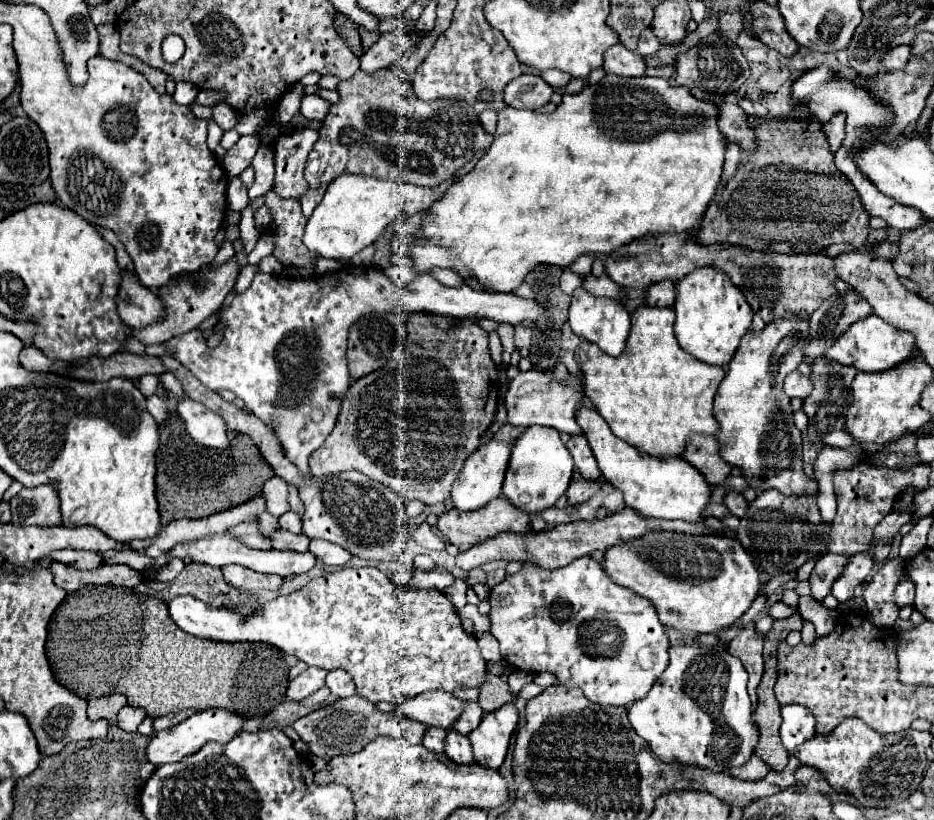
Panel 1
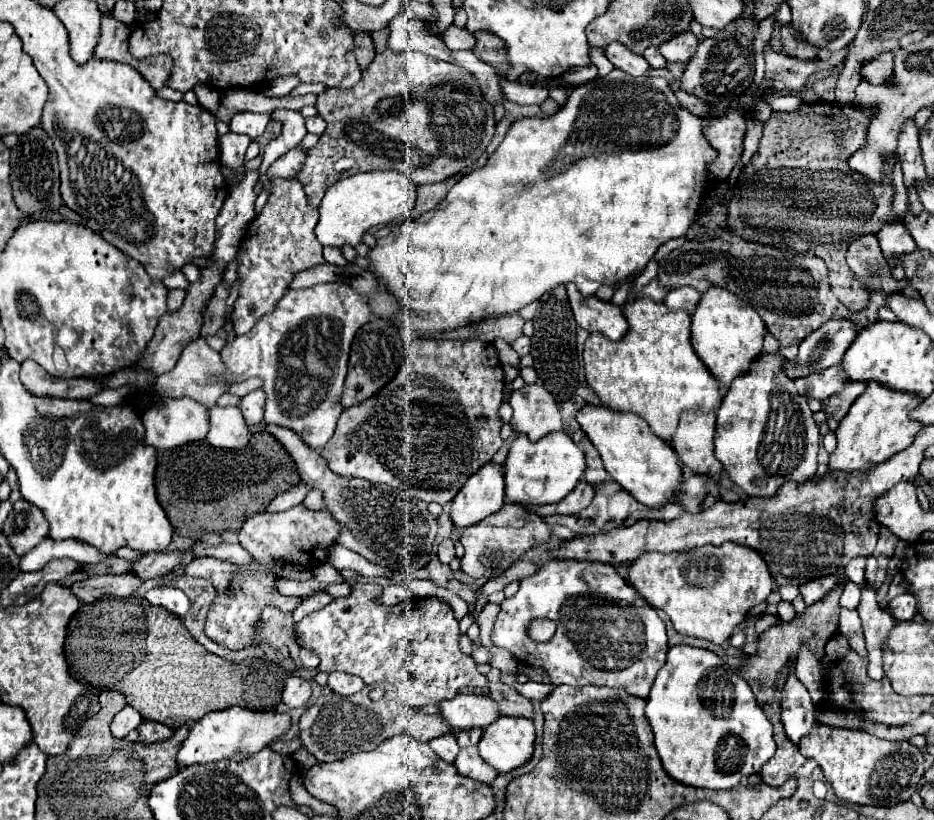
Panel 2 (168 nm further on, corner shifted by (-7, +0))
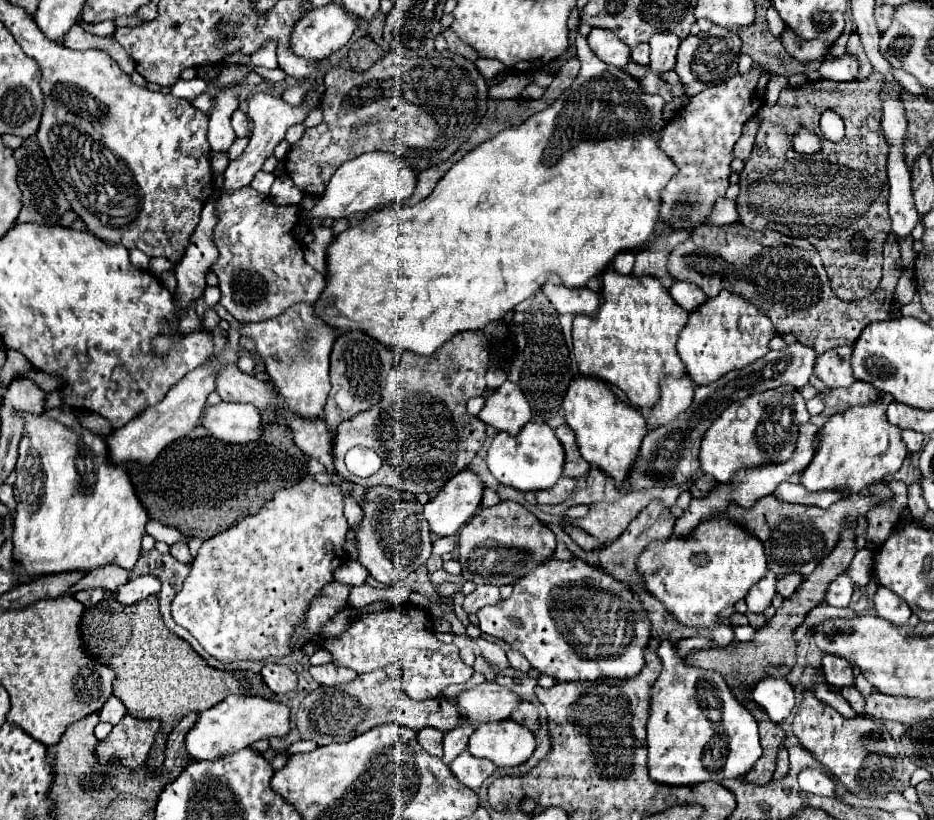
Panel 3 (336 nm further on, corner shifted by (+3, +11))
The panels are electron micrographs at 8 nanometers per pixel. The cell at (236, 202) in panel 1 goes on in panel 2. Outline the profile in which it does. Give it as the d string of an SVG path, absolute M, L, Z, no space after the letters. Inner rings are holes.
M228 132L228 134L220 136L218 138L218 146L220 146L220 160L222 160L222 164L226 164L232 170L242 172L244 170L242 168L244 166L244 154L246 154L248 144L250 144L250 138L242 136L242 134Z

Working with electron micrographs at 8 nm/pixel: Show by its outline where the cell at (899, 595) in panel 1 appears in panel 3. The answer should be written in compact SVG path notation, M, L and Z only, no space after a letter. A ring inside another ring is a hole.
M878 587L874 595L874 609L876 609L876 615L888 619L894 625L906 625L908 617L912 615L906 601L902 601L902 597L898 597L886 587Z

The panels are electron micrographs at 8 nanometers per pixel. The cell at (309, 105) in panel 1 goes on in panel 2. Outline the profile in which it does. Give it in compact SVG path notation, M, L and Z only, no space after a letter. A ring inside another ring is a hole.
M314 116L314 118L306 118L306 130L310 134L316 134L316 136L322 136L324 134L324 120L320 120L320 116Z

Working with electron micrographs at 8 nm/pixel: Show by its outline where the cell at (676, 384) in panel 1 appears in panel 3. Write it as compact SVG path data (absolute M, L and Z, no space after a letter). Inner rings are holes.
M608 269L602 275L602 307L598 317L576 315L572 327L572 339L576 345L576 363L582 375L602 377L604 381L616 385L626 393L630 403L640 411L650 411L660 397L660 381L664 377L682 379L686 377L686 367L676 353L676 339L682 327L688 321L688 311L682 309L670 293L654 279L654 277L632 277L632 275L618 275L616 271Z

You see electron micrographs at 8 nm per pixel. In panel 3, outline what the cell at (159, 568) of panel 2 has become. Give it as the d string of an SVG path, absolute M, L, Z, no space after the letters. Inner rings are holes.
M104 565L102 569L92 569L84 579L80 579L74 587L68 589L68 595L74 595L80 589L90 589L90 587L104 587L106 591L116 591L120 585L126 585L130 581L128 569L122 569L120 565Z

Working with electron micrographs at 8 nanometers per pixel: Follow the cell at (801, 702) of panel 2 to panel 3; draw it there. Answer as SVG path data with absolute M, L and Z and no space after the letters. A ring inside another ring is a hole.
M768 677L758 681L758 685L752 691L752 699L766 709L768 717L774 723L782 723L796 705L794 687L786 677Z

